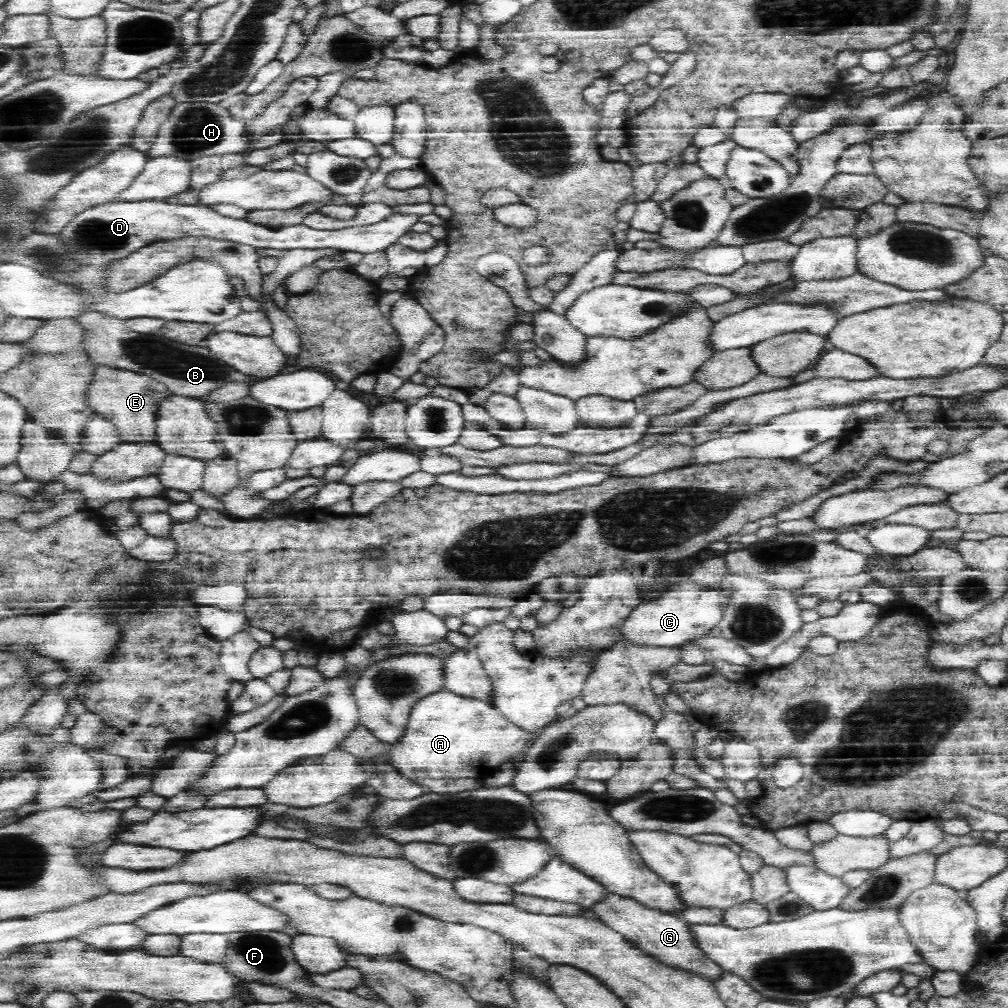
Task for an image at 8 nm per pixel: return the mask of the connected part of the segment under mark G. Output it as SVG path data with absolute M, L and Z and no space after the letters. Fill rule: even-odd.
M604 892L600 900L594 900L588 909L592 916L604 921L608 926L621 932L628 940L634 941L640 948L654 953L667 964L679 965L680 968L691 969L692 972L703 973L704 976L716 978L721 966L700 948L695 937L695 927L679 914L662 908L652 908L642 904L632 896L622 896L620 893Z

